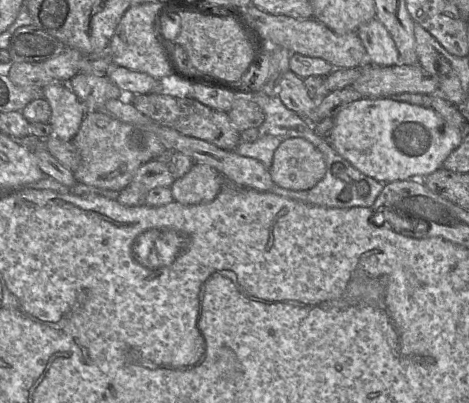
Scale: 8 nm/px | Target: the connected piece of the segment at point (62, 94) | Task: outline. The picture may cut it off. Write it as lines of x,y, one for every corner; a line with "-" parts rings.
53,82
42,89
42,96
51,107
48,123
55,137
71,141
79,131
86,111
68,82

